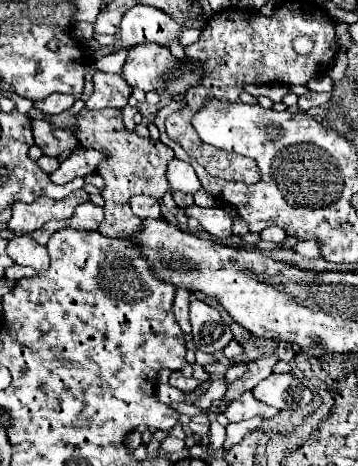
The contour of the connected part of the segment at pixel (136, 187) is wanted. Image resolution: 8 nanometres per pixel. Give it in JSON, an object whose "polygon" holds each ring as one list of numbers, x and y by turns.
{"polygon":[[81,109,77,115,77,127,75,127,75,137,83,147,93,147,97,151,107,151,107,159,101,163,97,173,105,179,105,189,101,191,105,205,105,221,101,223,99,231,105,237,131,237,137,231,141,231,141,219,133,215,129,207,129,199,133,195,151,195,151,197,163,197,169,191,167,183,167,163,175,157,173,149,163,145,161,141,153,139,143,139,135,131,129,131,123,125,121,110,101,109,101,111,91,111,91,109]]}

